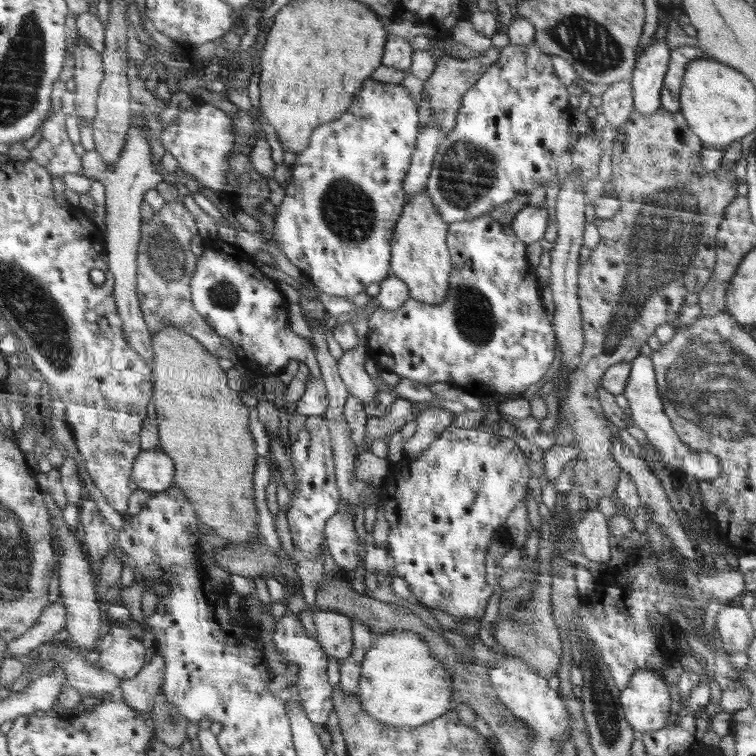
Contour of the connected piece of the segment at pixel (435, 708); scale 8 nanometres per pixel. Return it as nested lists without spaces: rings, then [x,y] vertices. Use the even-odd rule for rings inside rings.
[[[393,629],[375,636],[375,645],[366,652],[361,666],[361,677],[358,682],[358,696],[361,707],[380,724],[392,727],[420,726],[430,723],[434,718],[447,714],[452,700],[452,677],[444,669],[444,665],[434,657],[430,645],[422,635]]]

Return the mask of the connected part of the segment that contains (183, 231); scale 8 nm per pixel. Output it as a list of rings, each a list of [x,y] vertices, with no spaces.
[[[176,200],[175,202],[166,203],[155,217],[147,224],[143,223],[142,242],[138,248],[138,294],[140,308],[143,312],[143,318],[147,323],[147,328],[151,334],[166,328],[166,326],[174,326],[182,332],[188,333],[188,336],[198,340],[203,344],[204,348],[216,358],[226,358],[237,364],[239,357],[236,356],[235,346],[224,336],[218,336],[215,329],[198,312],[191,301],[191,280],[192,275],[196,272],[196,260],[200,256],[196,256],[196,252],[192,252],[192,240],[196,240],[196,236],[200,236],[200,230],[196,226],[196,220],[193,220],[188,208],[184,206],[184,200]]]

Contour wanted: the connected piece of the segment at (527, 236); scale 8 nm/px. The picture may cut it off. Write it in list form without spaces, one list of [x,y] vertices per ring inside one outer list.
[[[546,201],[540,206],[527,204],[512,220],[512,231],[516,232],[516,236],[524,243],[532,244],[544,236],[549,221],[548,210],[544,206]]]

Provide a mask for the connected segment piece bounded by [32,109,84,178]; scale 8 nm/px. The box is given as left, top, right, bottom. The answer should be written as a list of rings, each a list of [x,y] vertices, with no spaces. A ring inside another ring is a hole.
[[[59,109],[49,115],[43,124],[43,135],[39,145],[32,150],[32,157],[40,166],[46,166],[52,176],[58,178],[65,174],[84,174],[83,156],[76,154],[74,142],[66,128],[69,115]]]

